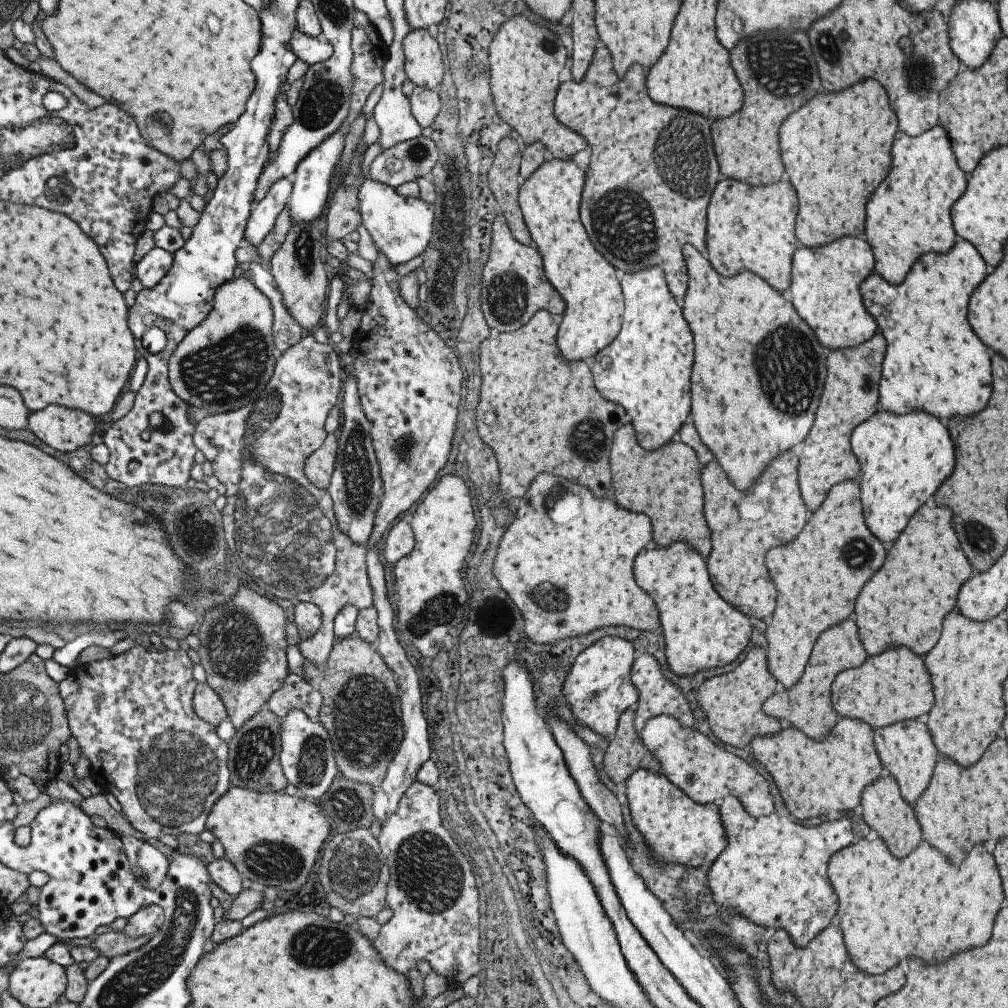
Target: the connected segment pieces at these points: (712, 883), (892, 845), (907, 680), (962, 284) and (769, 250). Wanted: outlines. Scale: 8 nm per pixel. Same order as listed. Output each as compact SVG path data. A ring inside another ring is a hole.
M727 795L717 803L718 813L723 827L727 846L710 864L706 875L705 887L709 890L716 908L729 918L743 917L752 925L784 930L795 947L807 946L825 926L829 925L833 914L837 912L837 896L833 894L825 866L831 854L849 846L853 842L849 820L823 822L819 826L801 826L791 820L781 820L775 814L753 818L738 798Z
M889 774L885 775L885 777L880 776L863 788L861 814L863 814L863 822L867 824L867 828L871 828L871 830L875 830L879 834L879 838L885 842L887 850L895 858L905 858L921 840L919 826L917 826L917 822L913 818L913 812L901 798L897 781Z
M893 648L879 656L867 658L861 668L839 672L831 684L831 704L843 718L849 716L867 722L871 728L881 728L927 714L933 706L933 694L921 658L907 648Z
M957 242L947 254L923 254L911 266L907 278L899 286L889 286L872 272L859 287L864 309L875 319L885 342L887 352L882 360L878 382L878 406L894 415L906 415L911 411L931 414L940 422L951 416L970 417L982 411L992 391L989 374L989 354L979 338L967 324L967 302L973 288L985 278L985 262L969 242Z
M787 176L771 186L745 186L733 180L719 180L715 190L711 192L706 206L706 237L707 260L713 266L713 270L721 276L735 276L743 270L749 270L763 278L773 290L783 292L790 282L790 268L793 252L795 252L795 214L797 214L797 200L791 184L787 182Z

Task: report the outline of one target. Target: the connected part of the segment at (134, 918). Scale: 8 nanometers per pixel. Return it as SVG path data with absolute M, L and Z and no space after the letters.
M149 905L136 910L123 926L121 933L128 939L136 939L140 936L149 937L160 929L164 919L164 912L160 906Z

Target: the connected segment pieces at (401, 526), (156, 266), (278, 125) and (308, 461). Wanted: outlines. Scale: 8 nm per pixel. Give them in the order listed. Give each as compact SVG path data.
M402 518L391 526L382 542L383 558L387 562L397 562L403 555L409 554L414 545L414 536L408 518Z
M155 247L135 262L135 276L143 289L151 288L165 276L171 263L172 254Z
M283 81L283 84L278 88L275 100L274 100L274 115L272 116L272 121L269 127L269 130L267 131L267 136L264 138L265 139L265 144L267 144L269 152L268 152L268 160L266 161L269 162L269 159L273 159L276 156L276 152L278 149L278 144L279 141L281 140L281 137L283 136L283 133L285 130L287 130L287 127L293 122L293 115L292 115L292 107L289 106L288 102L286 101L286 97L284 96L284 92L290 87L290 84L287 83L287 81Z
M327 433L321 446L304 460L305 476L318 489L326 489L329 486L335 464L336 440L333 433Z

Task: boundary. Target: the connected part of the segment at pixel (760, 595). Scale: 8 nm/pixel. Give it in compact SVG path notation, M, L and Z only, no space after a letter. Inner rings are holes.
M791 452L777 456L746 491L737 492L729 482L715 460L700 467L703 516L711 532L707 574L711 586L727 604L749 618L765 618L775 608L775 588L767 576L763 556L769 548L791 542L807 522L807 510L797 490L797 458ZM739 576L743 586L739 586Z

